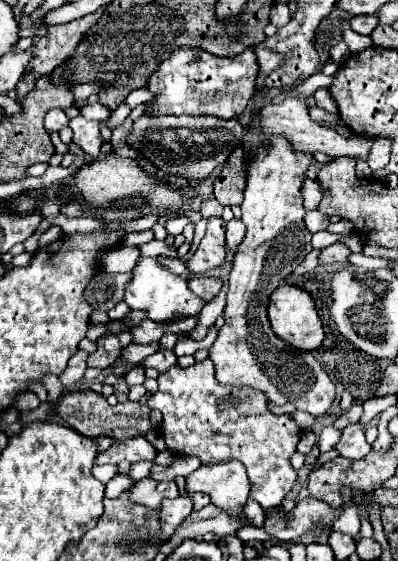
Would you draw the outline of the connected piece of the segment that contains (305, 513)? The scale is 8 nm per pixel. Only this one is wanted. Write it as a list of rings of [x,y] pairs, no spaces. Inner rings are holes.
[[[305,497],[297,503],[293,511],[285,509],[267,509],[267,521],[263,523],[265,533],[275,537],[277,541],[291,541],[299,539],[305,533],[331,527],[333,521],[337,521],[345,507],[331,507],[319,499]],[[297,509],[297,513],[295,513]]]

